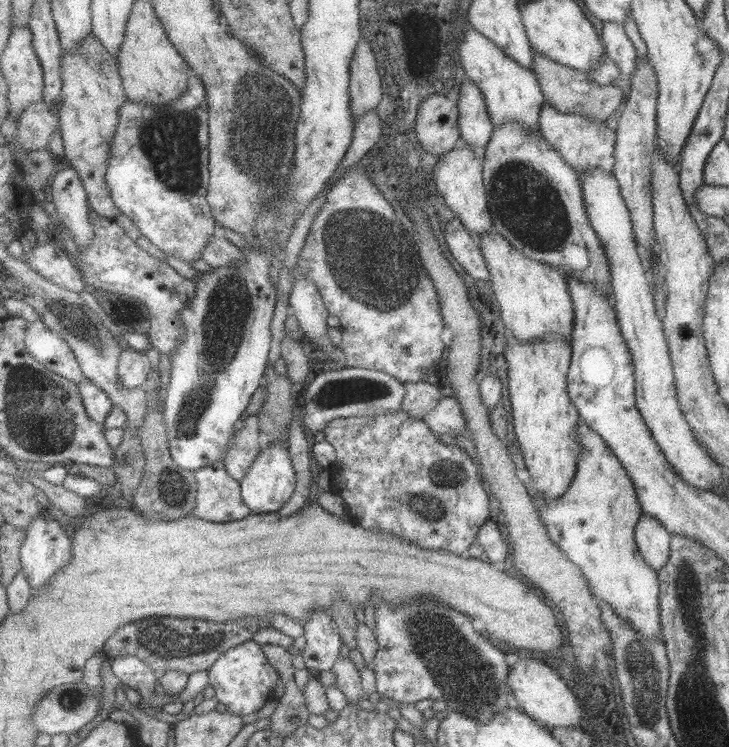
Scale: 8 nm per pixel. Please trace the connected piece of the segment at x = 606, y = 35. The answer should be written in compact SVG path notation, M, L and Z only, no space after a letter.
M603 23L601 38L606 44L605 54L618 65L623 78L630 78L635 67L636 49L624 31L624 25Z

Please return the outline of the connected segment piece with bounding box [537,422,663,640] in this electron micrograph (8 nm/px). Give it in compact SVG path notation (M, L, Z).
M581 422L576 426L578 443L582 452L578 456L578 469L570 487L560 498L540 503L539 515L547 528L549 537L559 550L583 572L588 579L589 589L596 600L608 603L624 620L637 630L638 634L657 639L661 636L659 608L659 580L657 572L652 570L640 556L635 541L635 528L643 515L636 490L629 472L614 456L612 450L604 444L604 439Z

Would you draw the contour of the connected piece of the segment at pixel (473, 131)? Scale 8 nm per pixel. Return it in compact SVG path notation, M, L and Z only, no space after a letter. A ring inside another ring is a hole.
M470 78L463 82L460 96L458 97L461 108L461 131L464 140L471 149L484 156L485 148L493 134L493 121L488 111L485 96L481 88L474 84Z

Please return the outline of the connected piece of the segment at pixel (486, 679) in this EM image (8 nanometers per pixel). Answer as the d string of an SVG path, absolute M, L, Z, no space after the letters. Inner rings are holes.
M428 596L399 606L381 602L376 617L380 648L375 670L381 695L400 704L415 704L427 699L445 701L448 711L463 712L482 724L490 722L495 714L508 710L508 696L512 696L513 688L509 684L511 670L506 656L498 648L492 648L490 642L472 628L470 616L451 606L448 608L441 598Z

